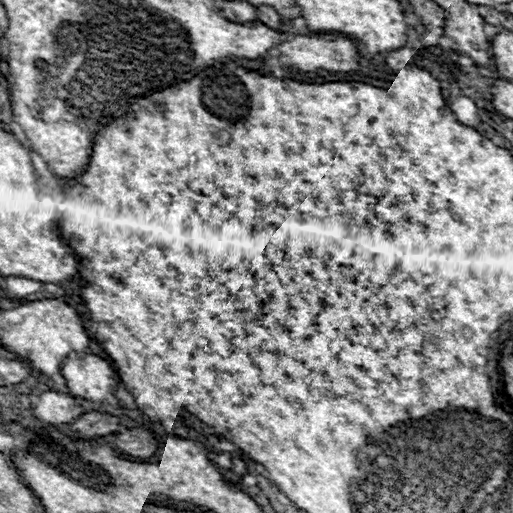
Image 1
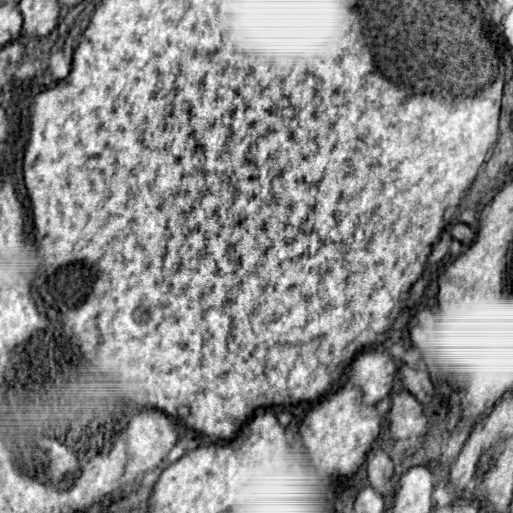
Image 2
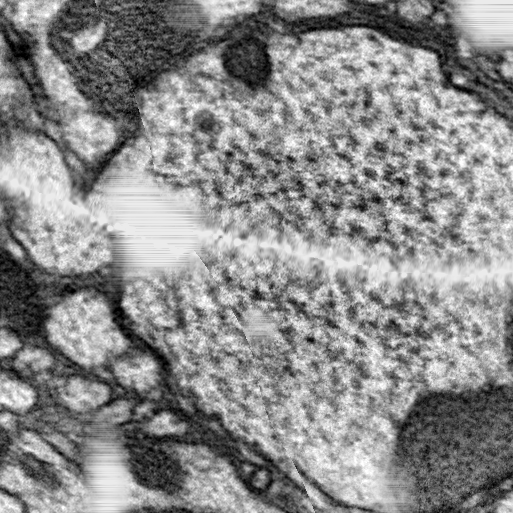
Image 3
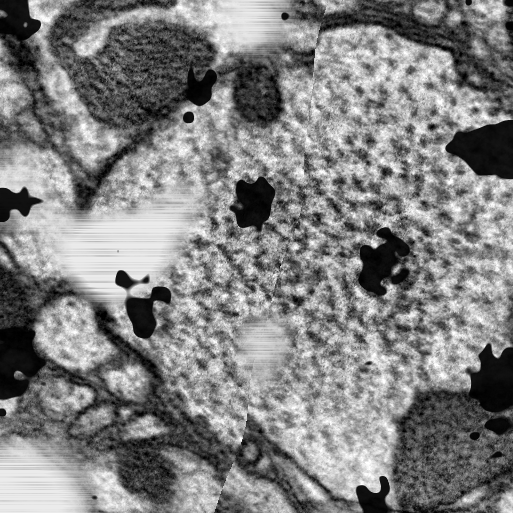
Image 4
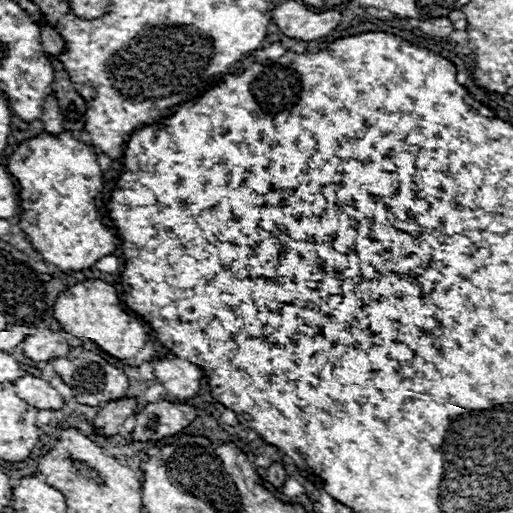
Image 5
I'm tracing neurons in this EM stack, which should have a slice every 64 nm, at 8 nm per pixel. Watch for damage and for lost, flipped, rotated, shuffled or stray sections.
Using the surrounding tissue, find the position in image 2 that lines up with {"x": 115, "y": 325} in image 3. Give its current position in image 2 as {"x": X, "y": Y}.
{"x": 335, "y": 400}

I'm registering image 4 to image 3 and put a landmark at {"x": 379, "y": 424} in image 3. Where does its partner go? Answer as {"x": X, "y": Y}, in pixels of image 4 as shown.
{"x": 378, "y": 418}

